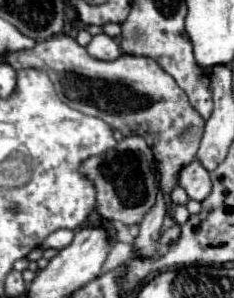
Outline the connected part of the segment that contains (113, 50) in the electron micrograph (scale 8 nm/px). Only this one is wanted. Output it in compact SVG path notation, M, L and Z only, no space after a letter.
M104 33L92 37L86 51L90 53L90 57L100 59L100 61L114 61L114 59L120 57L120 47L114 43L114 39L110 39Z

